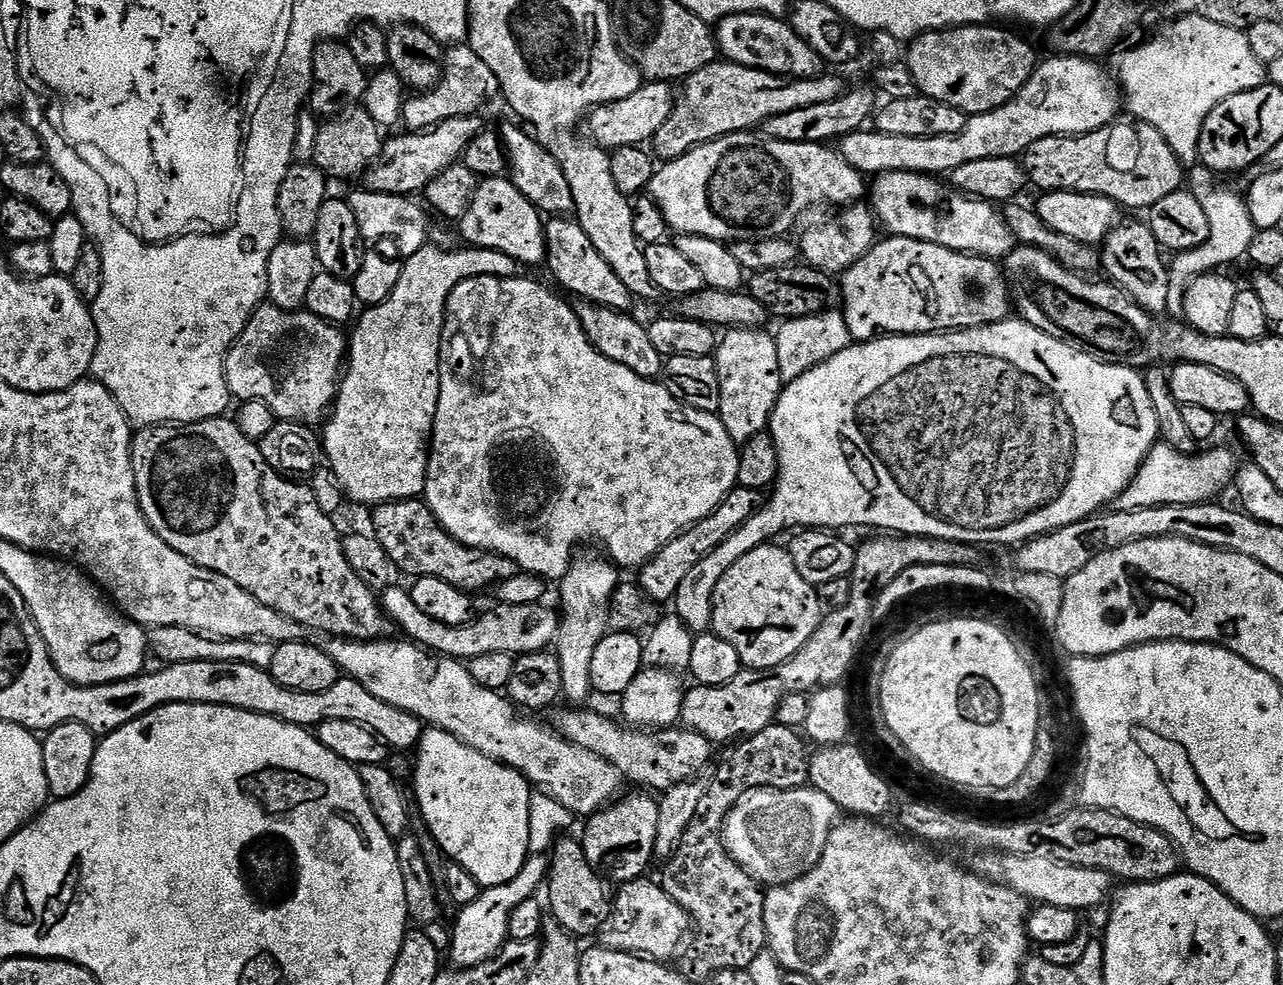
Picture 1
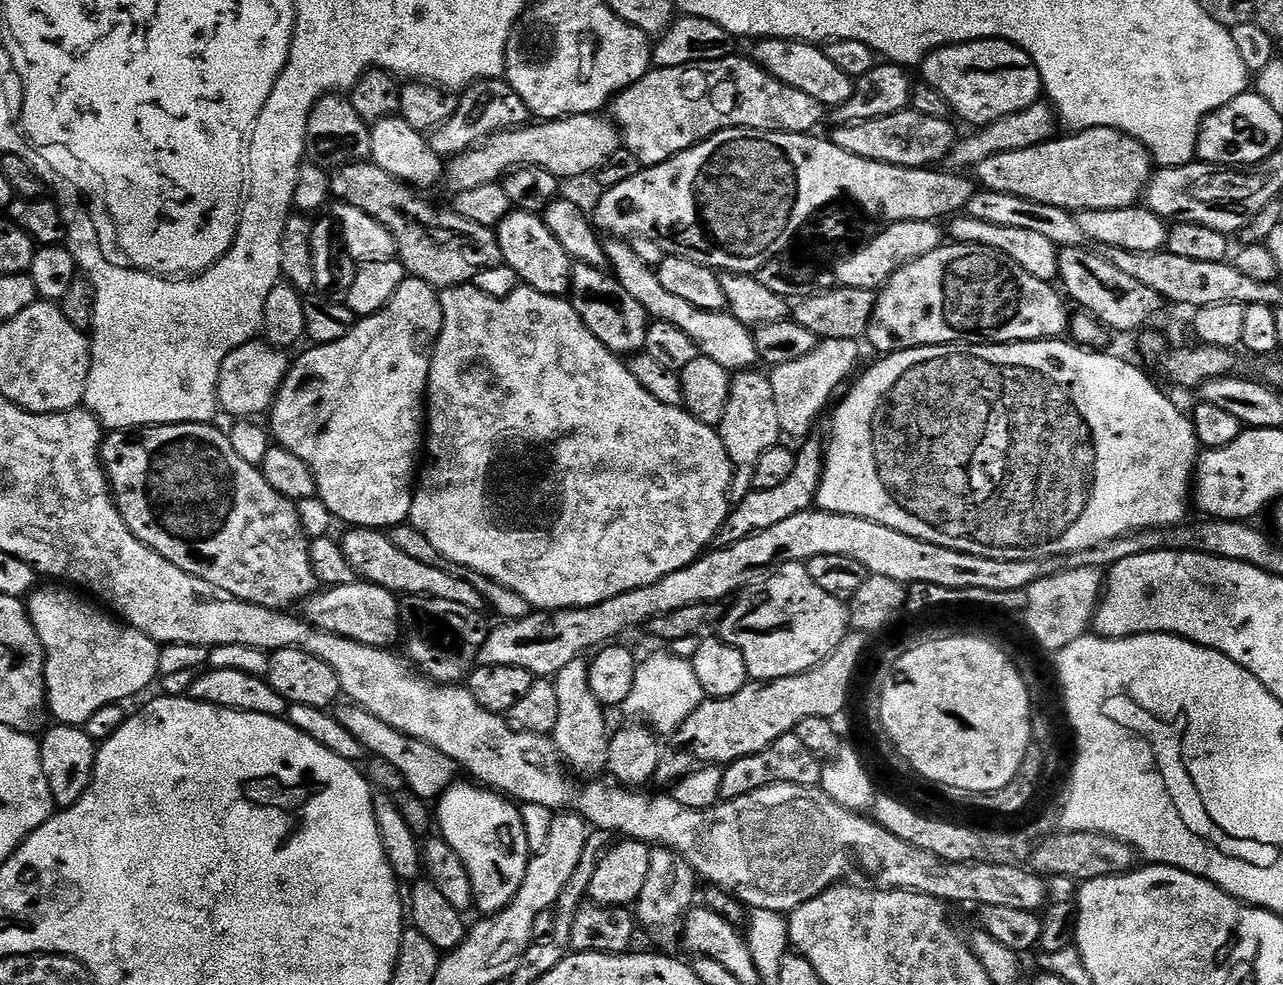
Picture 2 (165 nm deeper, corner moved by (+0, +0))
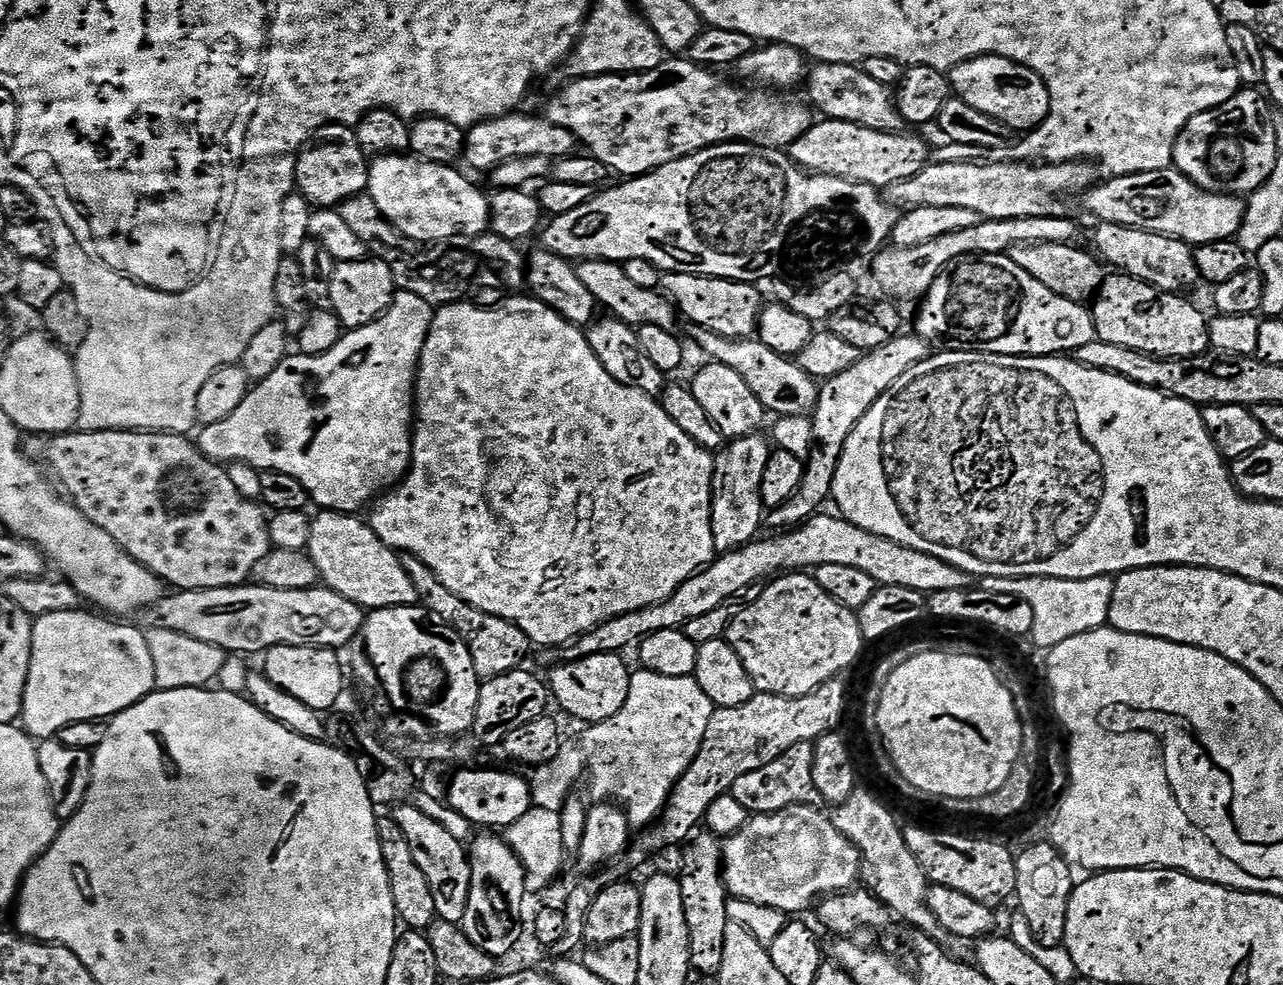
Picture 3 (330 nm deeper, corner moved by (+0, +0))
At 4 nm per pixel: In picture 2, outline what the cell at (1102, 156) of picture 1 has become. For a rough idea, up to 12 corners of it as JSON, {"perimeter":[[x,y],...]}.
{"perimeter":[[1085,128],[976,165],[990,192],[1073,214],[1130,208],[1154,161]]}

